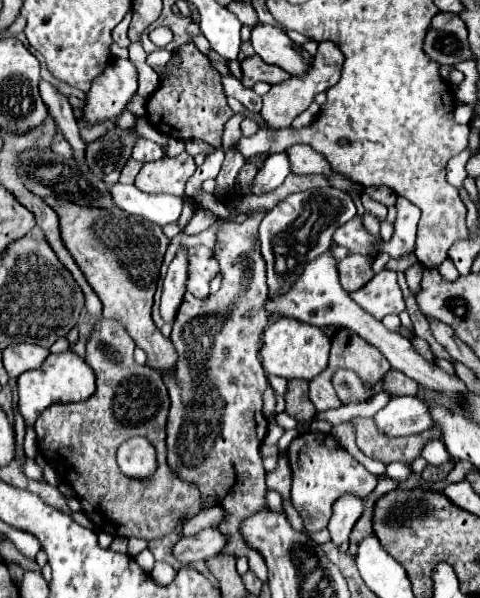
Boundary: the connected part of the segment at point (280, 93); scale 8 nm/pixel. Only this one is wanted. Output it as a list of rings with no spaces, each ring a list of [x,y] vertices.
[[[330,40],[320,42],[318,44],[318,54],[314,56],[314,68],[302,76],[302,78],[290,78],[282,84],[276,84],[270,88],[270,92],[264,96],[264,106],[262,106],[262,118],[270,128],[290,128],[292,120],[302,114],[312,102],[314,96],[320,92],[326,92],[328,88],[332,88],[342,74],[342,64],[344,64],[344,54],[338,50],[336,44],[332,44]]]

